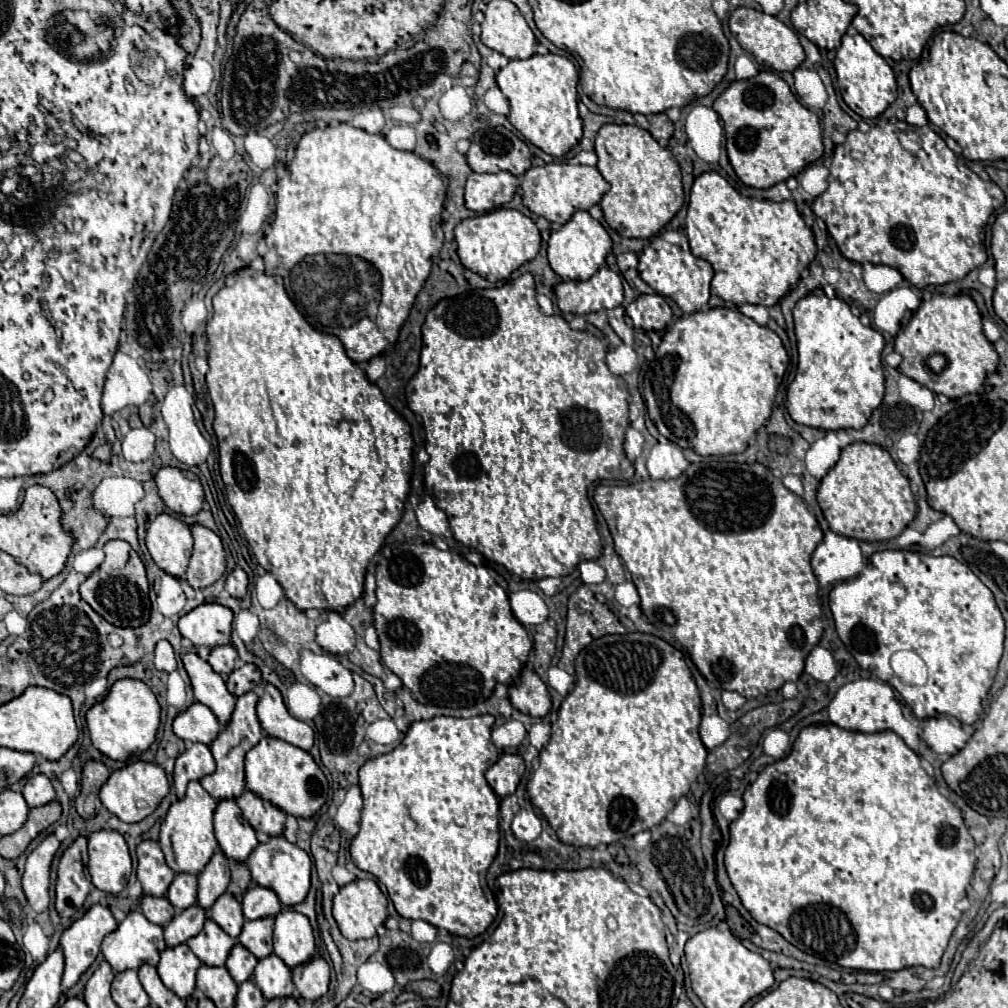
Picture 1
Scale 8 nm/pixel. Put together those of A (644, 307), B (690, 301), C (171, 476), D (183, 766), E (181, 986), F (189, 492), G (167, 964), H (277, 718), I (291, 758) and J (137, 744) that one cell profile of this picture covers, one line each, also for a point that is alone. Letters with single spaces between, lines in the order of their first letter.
A
B
C F
D
E G
H
I
J

